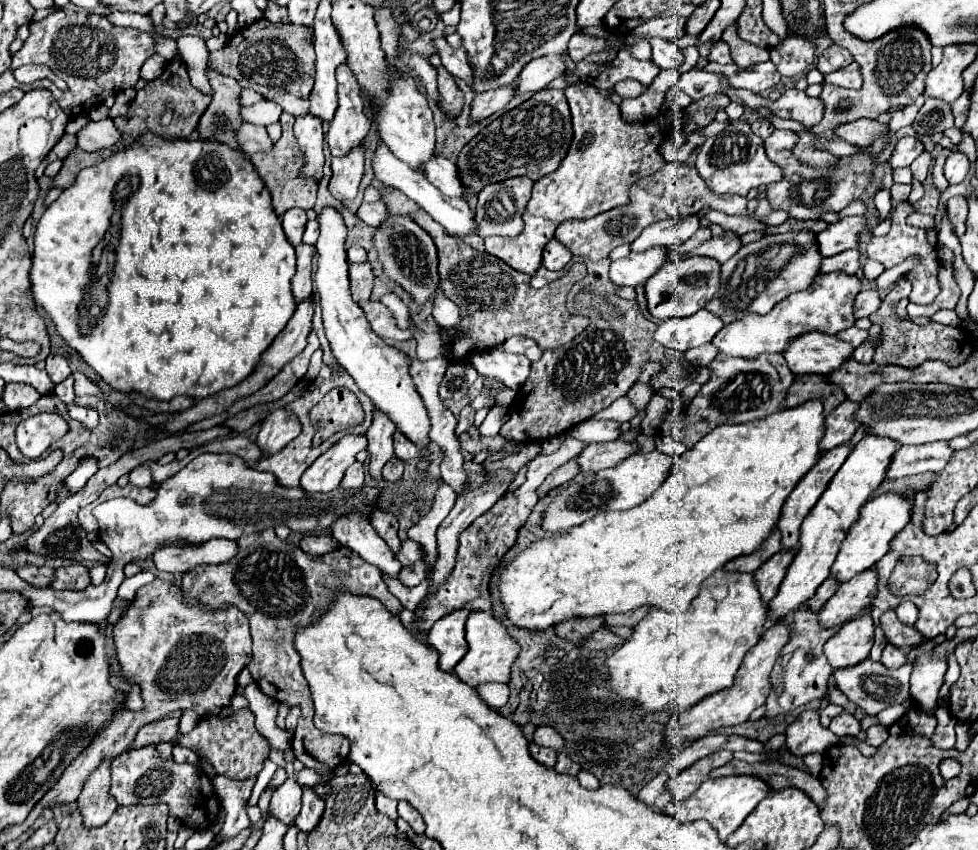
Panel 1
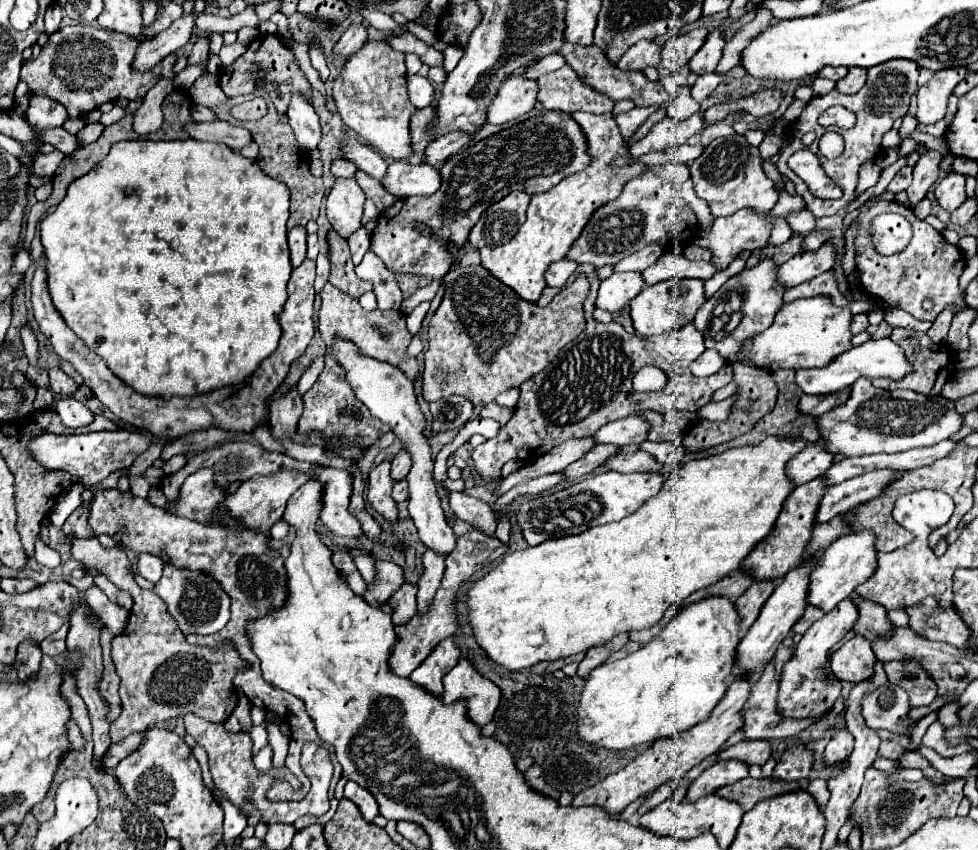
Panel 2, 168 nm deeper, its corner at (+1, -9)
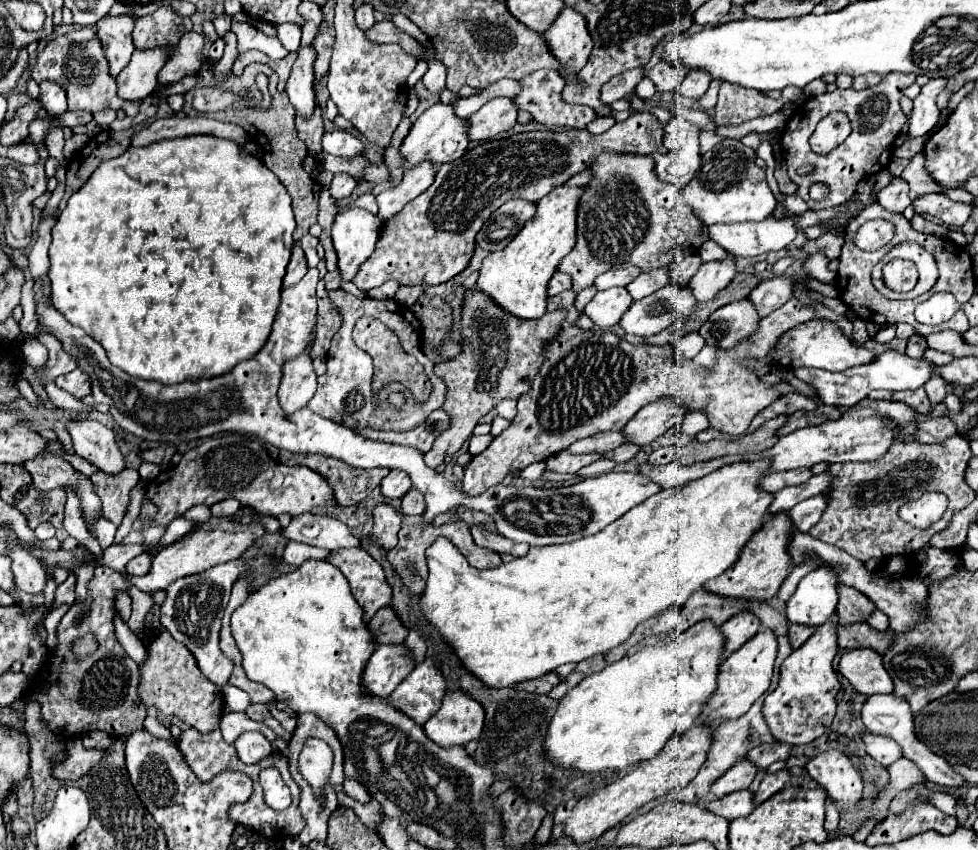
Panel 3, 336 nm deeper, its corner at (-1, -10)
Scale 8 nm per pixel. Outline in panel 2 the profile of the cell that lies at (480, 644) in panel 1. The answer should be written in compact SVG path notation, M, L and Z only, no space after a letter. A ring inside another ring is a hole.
M461 657L457 665L443 677L443 685L445 703L453 703L459 697L469 699L469 719L477 725L487 725L501 703L501 689L497 689L497 685L493 685L493 681L487 677L481 677L481 673L477 673L477 669L473 669L465 657Z

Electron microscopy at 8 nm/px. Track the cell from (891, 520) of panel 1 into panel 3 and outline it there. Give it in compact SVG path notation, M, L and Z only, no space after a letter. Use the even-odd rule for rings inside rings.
M823 566L819 570L809 572L785 604L787 622L811 628L825 624L837 608L837 586L839 578L833 568Z

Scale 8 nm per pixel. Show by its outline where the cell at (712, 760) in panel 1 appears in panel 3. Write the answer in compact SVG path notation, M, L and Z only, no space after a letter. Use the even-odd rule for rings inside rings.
M737 762L737 766L729 768L727 774L723 774L723 778L719 778L713 786L711 786L711 792L717 796L717 798L723 798L725 794L731 794L735 790L745 790L751 786L755 774L759 772L757 766L753 766L753 762Z

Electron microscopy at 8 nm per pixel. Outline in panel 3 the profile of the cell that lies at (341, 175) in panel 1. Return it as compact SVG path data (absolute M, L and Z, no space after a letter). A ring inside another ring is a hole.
M351 208L349 212L337 214L331 236L339 258L337 266L345 282L351 282L355 278L359 266L375 250L379 230L381 230L381 220L369 214L367 210Z

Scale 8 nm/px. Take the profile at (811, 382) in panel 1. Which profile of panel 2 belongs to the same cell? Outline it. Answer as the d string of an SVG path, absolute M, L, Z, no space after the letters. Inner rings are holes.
M779 369L779 371L775 371L773 375L775 375L777 387L779 387L779 399L777 399L777 405L773 407L773 411L771 411L765 419L761 419L749 433L745 433L745 435L741 435L741 437L737 437L737 439L733 439L733 441L729 441L729 443L723 443L723 445L715 447L715 449L709 449L709 451L703 451L703 453L695 453L695 455L691 455L691 457L703 457L703 455L707 457L707 455L713 455L713 453L721 453L721 451L725 451L725 449L731 449L731 447L755 445L755 443L761 443L767 435L777 435L777 437L801 435L801 437L807 439L809 443L815 443L815 441L819 439L819 433L817 433L817 417L805 415L805 413L801 413L801 411L797 409L797 403L799 403L799 399L801 399L801 389L797 387L797 383L795 383L795 379L793 379L793 371L789 371L789 369Z

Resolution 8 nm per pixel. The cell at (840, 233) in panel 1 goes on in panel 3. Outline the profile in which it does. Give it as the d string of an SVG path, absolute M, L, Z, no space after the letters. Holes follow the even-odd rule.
M779 276L759 282L749 294L749 300L755 306L759 318L763 318L773 310L777 310L779 306L783 306L791 298L791 294L793 294L793 280Z

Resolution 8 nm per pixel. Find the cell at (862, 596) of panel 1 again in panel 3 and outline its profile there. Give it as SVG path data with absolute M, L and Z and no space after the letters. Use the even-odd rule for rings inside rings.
M831 620L819 626L815 634L781 664L779 684L763 702L765 722L777 742L809 744L831 726L835 716L835 696L841 690L839 678L831 668L837 654L835 636L835 622Z

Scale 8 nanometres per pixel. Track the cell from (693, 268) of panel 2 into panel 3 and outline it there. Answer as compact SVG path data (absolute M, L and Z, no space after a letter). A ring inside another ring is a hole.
M663 266L659 270L651 270L637 276L631 284L627 284L627 292L631 294L633 300L641 300L667 284L669 284L669 266Z

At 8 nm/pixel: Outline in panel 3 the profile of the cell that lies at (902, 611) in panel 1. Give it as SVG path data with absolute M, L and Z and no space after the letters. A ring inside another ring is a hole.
M879 610L875 612L875 614L871 614L867 620L865 620L871 628L875 628L875 630L887 630L889 628L889 620L887 620L887 616L885 614L881 614Z

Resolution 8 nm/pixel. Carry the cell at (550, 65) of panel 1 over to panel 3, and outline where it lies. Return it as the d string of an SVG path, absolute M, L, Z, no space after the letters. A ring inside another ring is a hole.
M493 98L481 110L467 118L469 140L491 140L501 132L507 132L517 122L517 106L511 98Z

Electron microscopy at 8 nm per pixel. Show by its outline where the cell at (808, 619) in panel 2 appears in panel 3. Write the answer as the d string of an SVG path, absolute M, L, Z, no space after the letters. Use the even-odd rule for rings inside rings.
M791 624L791 626L789 626L789 642L791 642L791 648L797 650L799 646L803 646L803 644L809 640L809 636L811 636L813 632L815 632L813 628Z

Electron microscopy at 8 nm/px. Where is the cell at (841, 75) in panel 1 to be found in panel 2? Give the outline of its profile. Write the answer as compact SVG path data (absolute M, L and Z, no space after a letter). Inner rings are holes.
M849 69L849 73L841 81L837 81L837 89L841 93L853 95L853 93L857 93L865 85L865 79L867 79L865 69Z

